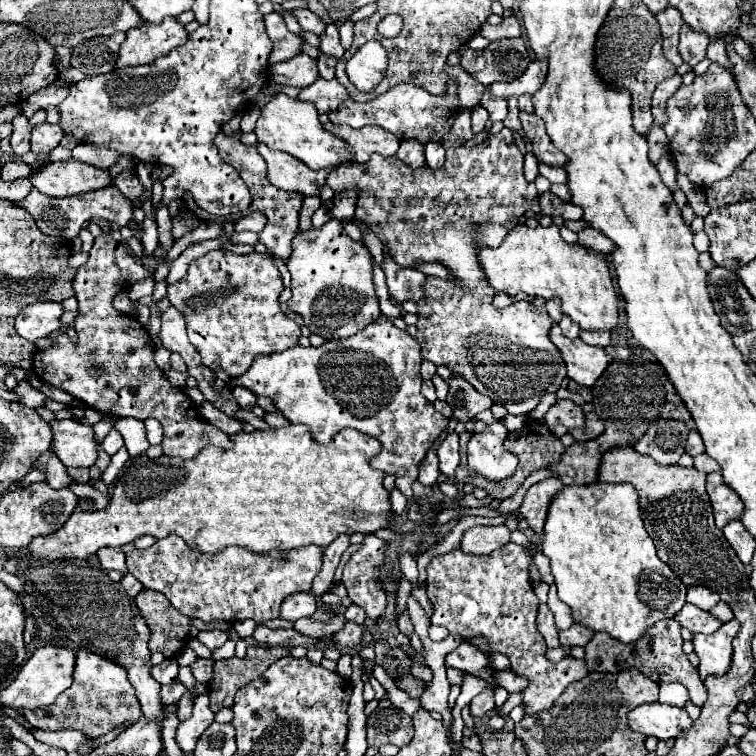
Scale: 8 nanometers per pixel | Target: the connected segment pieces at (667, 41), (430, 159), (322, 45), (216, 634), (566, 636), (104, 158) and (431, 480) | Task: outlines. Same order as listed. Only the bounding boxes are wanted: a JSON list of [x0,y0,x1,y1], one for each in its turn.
[[655,6,685,66],[425,142,445,168],[319,24,345,58],[197,630,229,650],[559,624,593,646],[71,144,119,170],[419,428,448,486]]

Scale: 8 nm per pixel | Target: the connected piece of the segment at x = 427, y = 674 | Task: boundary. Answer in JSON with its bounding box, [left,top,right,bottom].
[411,662,433,682]

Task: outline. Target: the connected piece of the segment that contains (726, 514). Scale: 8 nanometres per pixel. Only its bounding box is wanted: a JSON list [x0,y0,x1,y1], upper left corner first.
[707,472,743,528]

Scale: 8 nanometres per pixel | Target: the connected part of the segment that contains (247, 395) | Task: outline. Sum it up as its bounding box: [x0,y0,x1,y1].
[233,386,257,410]

